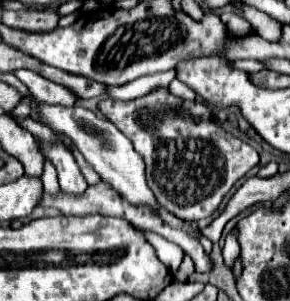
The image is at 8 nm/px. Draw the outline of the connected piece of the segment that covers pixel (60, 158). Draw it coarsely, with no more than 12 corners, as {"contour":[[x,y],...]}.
{"contour":[[37,138],[41,154],[55,166],[61,190],[81,194],[87,182],[61,144]]}

